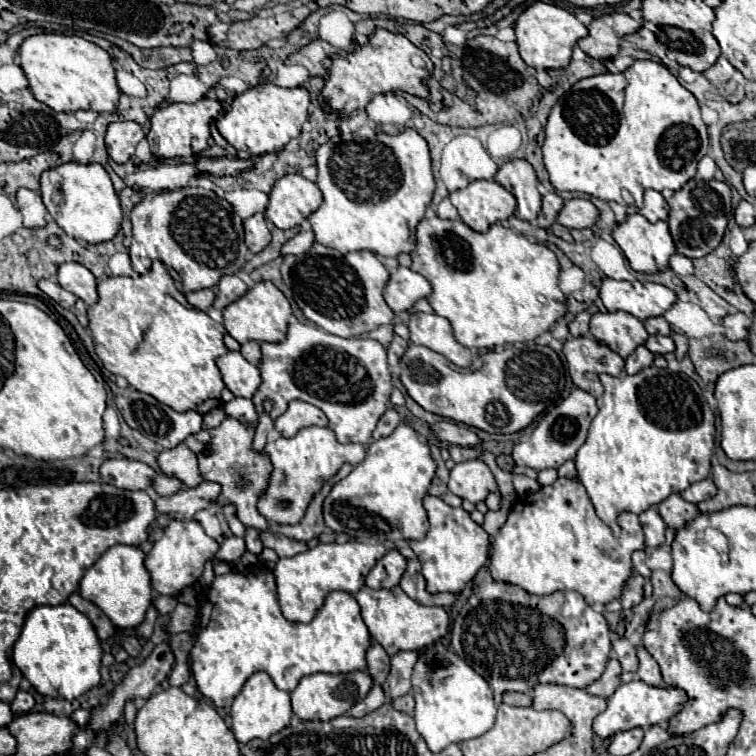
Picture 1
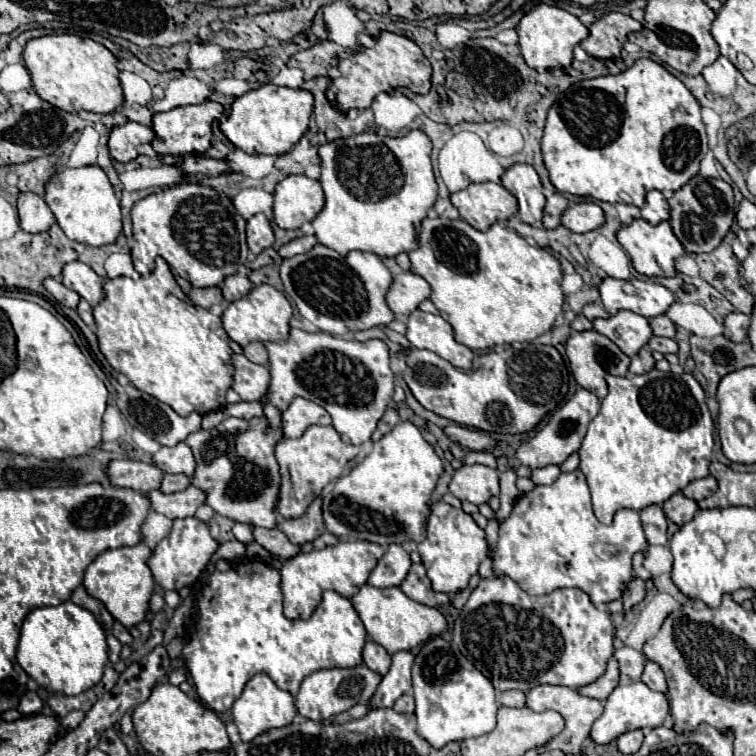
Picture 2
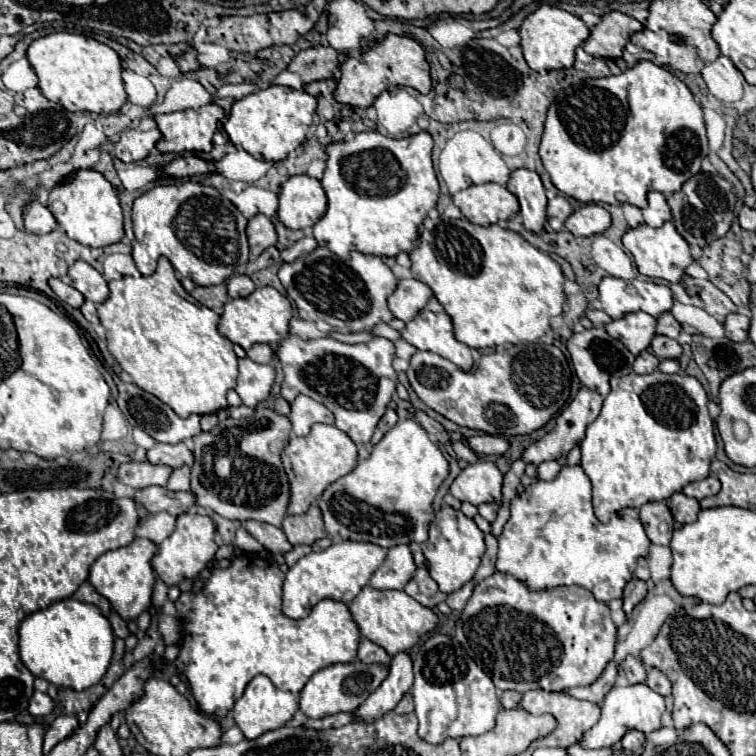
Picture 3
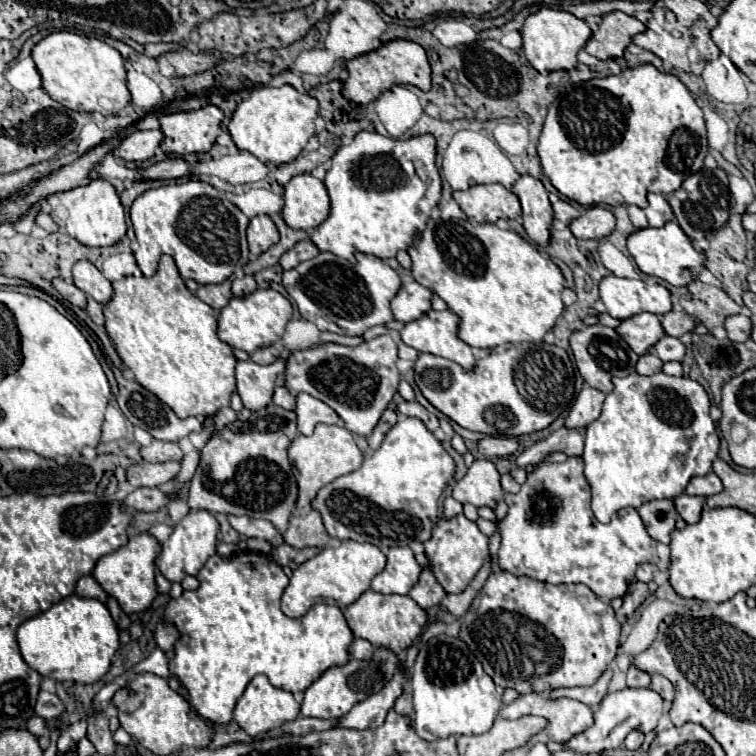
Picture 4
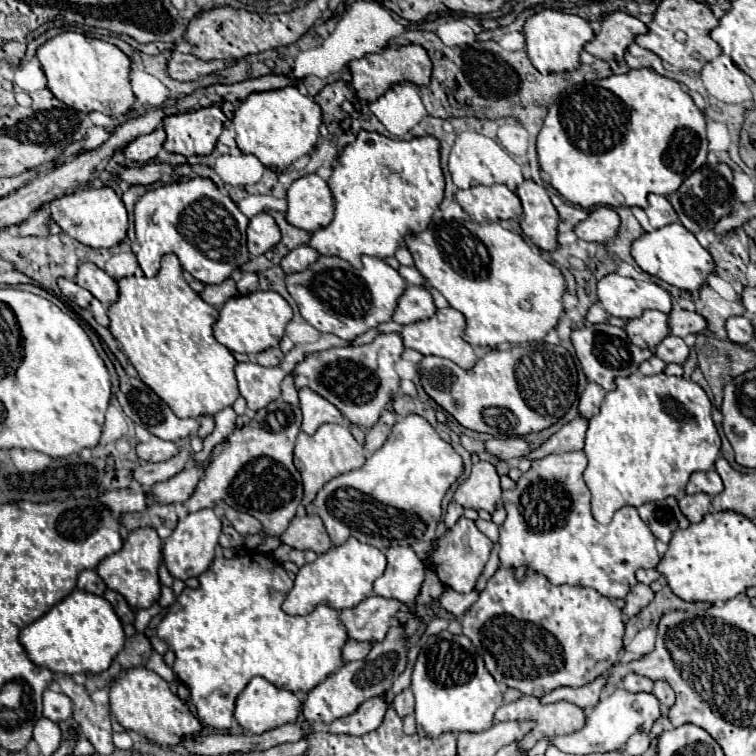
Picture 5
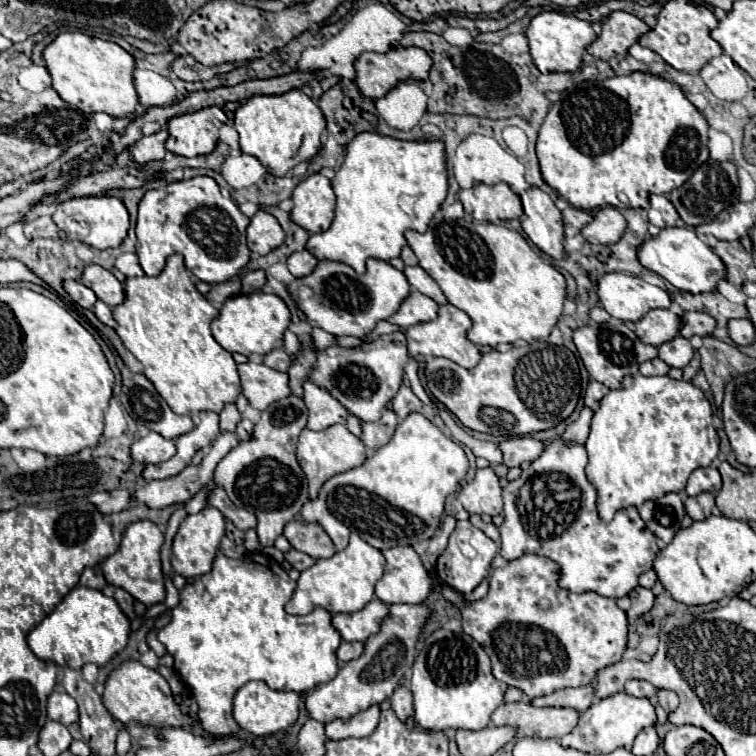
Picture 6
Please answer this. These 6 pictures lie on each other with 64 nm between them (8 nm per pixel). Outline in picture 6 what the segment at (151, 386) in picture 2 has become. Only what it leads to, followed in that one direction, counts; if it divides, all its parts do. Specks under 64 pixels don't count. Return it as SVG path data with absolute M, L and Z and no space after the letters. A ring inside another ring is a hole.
M172 254L166 260L166 268L154 278L150 276L128 278L126 300L118 304L112 312L114 320L118 322L116 332L122 338L124 346L144 364L146 378L154 384L158 394L168 402L168 406L176 414L196 416L202 410L220 412L224 404L236 402L238 394L242 392L236 362L232 354L226 352L210 332L210 322L218 316L218 310L198 292L198 288L190 280L182 254Z

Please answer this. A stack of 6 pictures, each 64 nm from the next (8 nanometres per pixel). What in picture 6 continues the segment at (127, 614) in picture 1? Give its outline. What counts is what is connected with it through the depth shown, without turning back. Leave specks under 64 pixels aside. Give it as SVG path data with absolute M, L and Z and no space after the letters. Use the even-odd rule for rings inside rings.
M142 520L142 522L130 524L122 536L120 548L102 562L104 578L114 586L124 588L134 596L134 600L146 606L162 602L166 598L164 574L162 574L162 562L160 562L162 544L164 544L164 534L154 522Z

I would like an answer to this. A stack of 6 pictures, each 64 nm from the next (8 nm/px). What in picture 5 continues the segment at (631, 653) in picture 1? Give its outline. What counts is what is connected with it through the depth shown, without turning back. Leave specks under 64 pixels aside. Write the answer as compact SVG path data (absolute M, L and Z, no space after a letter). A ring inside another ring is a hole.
M628 674L624 678L624 688L628 692L652 692L652 686L654 686L654 682L650 678L644 678L638 674Z

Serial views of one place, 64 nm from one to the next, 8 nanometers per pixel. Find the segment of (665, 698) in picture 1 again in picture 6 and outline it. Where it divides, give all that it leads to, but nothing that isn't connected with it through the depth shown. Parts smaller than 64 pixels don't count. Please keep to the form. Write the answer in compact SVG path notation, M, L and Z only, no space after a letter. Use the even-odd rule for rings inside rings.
M618 692L614 696L602 698L596 704L592 704L578 720L578 726L560 738L562 746L576 748L580 752L590 752L590 754L608 754L614 752L616 748L632 748L634 738L642 728L654 726L656 724L656 712L650 700L646 698L634 698L624 692Z

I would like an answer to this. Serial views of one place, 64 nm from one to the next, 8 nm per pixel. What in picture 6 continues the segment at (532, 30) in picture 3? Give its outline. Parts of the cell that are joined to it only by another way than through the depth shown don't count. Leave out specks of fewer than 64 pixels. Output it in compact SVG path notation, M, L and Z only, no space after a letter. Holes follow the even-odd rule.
M540 12L532 18L526 38L530 44L530 54L534 64L542 74L546 72L578 72L582 64L584 50L596 40L596 32L592 30L590 22L584 22L576 16L558 14L558 12Z

